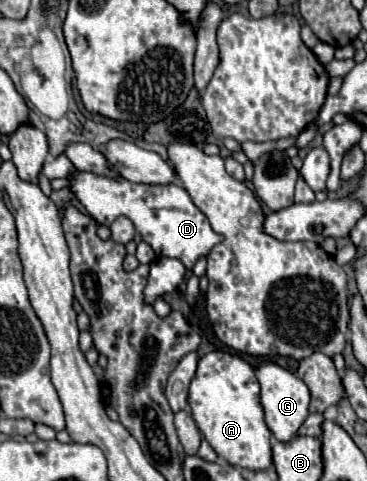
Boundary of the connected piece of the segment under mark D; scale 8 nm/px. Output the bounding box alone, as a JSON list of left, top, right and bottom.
[70,172,222,270]

